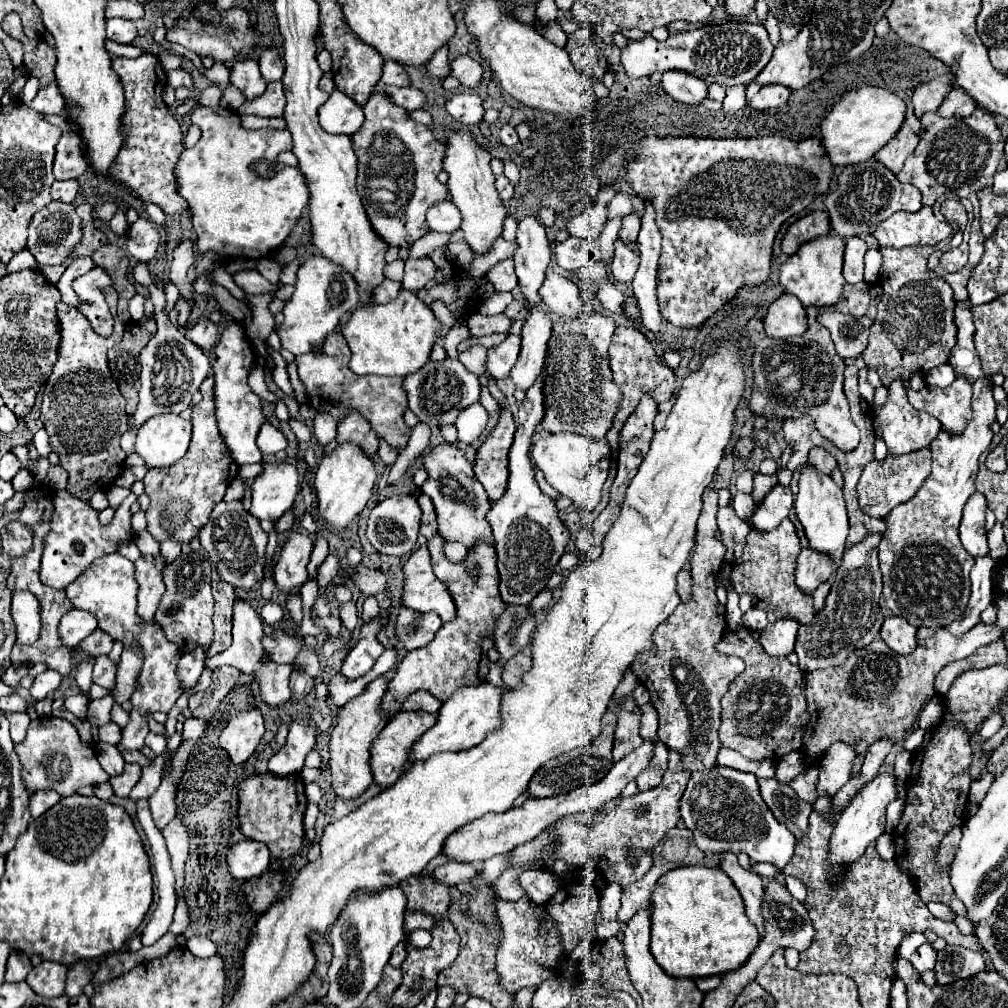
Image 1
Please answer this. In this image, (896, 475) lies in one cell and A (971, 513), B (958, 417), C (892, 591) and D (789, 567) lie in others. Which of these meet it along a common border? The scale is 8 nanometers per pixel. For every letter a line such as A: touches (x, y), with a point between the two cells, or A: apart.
A: apart
B: apart
C: touches (918, 488)
D: apart

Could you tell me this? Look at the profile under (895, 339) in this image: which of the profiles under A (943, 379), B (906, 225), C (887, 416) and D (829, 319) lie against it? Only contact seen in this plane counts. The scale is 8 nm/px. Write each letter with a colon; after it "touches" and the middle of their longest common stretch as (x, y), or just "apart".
A: touches (935, 367)
B: touches (906, 246)
C: touches (897, 380)
D: touches (868, 337)

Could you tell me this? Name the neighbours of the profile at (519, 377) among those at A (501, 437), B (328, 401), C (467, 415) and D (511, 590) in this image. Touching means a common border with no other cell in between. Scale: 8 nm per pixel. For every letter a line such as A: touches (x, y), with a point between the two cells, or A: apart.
A: apart
B: apart
C: apart
D: touches (533, 383)

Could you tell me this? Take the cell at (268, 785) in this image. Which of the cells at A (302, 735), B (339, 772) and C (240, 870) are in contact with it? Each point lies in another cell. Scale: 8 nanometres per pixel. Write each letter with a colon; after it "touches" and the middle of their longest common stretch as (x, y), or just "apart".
A: touches (282, 776)
B: apart
C: touches (262, 843)

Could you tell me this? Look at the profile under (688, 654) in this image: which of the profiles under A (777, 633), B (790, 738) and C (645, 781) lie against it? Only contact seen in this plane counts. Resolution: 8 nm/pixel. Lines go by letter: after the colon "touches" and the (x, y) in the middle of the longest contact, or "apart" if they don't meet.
A: apart
B: touches (729, 685)
C: touches (664, 743)

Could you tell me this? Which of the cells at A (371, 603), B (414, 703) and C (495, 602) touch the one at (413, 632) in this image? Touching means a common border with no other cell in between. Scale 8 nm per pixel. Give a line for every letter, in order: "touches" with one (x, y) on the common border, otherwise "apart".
A: apart
B: apart
C: touches (429, 641)

